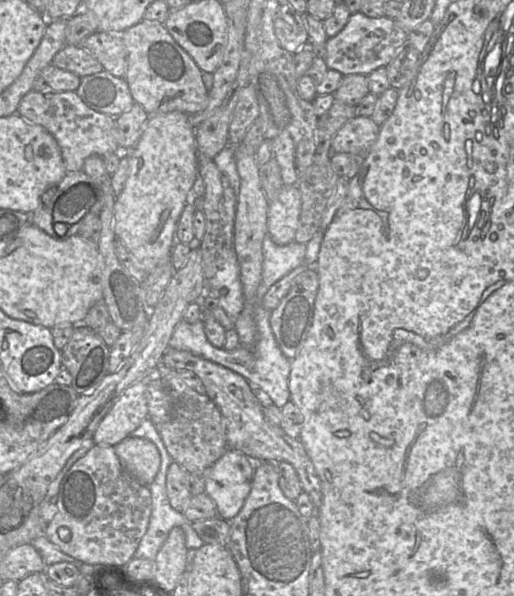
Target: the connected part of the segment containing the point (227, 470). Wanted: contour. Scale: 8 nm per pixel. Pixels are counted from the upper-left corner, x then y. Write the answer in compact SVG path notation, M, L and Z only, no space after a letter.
M227 449L204 473L205 493L216 505L218 516L231 520L241 510L250 490L256 464L242 453Z

